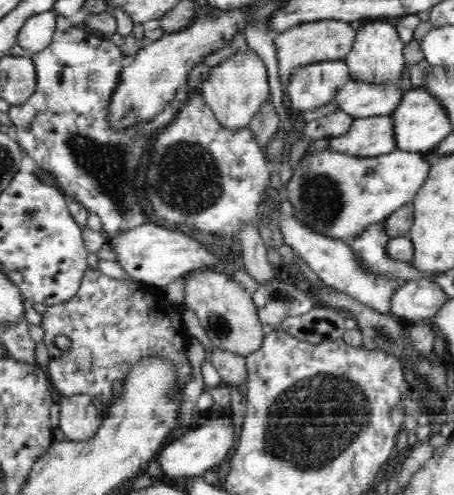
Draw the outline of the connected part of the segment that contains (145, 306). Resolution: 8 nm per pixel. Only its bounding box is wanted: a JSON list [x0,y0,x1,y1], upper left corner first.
[41,267,192,407]

